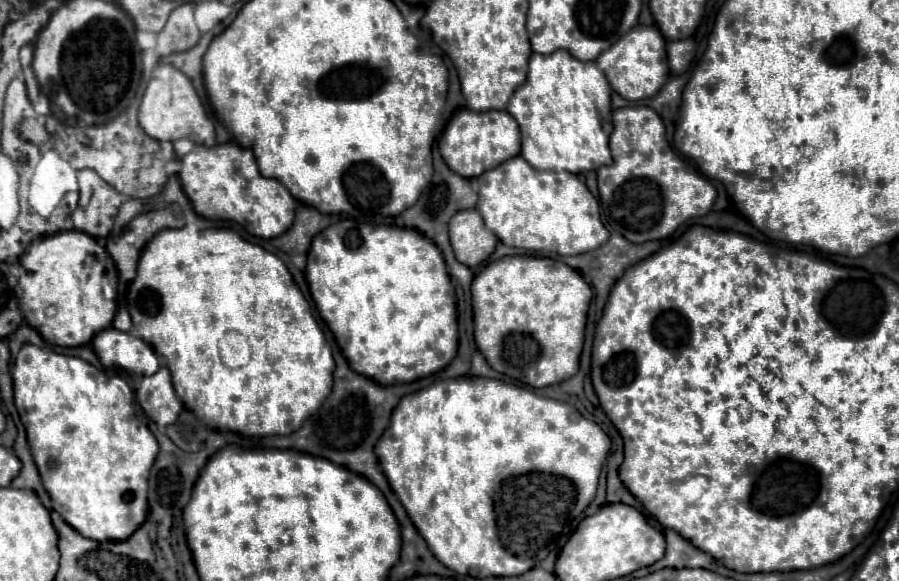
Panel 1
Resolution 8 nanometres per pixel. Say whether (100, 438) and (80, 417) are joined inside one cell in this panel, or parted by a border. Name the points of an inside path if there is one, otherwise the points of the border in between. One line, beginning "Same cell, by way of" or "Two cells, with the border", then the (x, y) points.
Same cell, by way of (92, 424)

